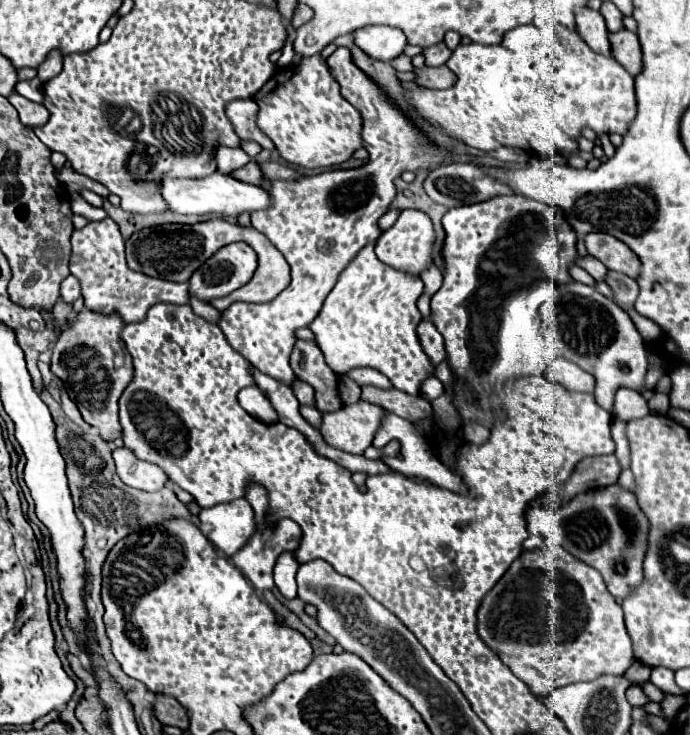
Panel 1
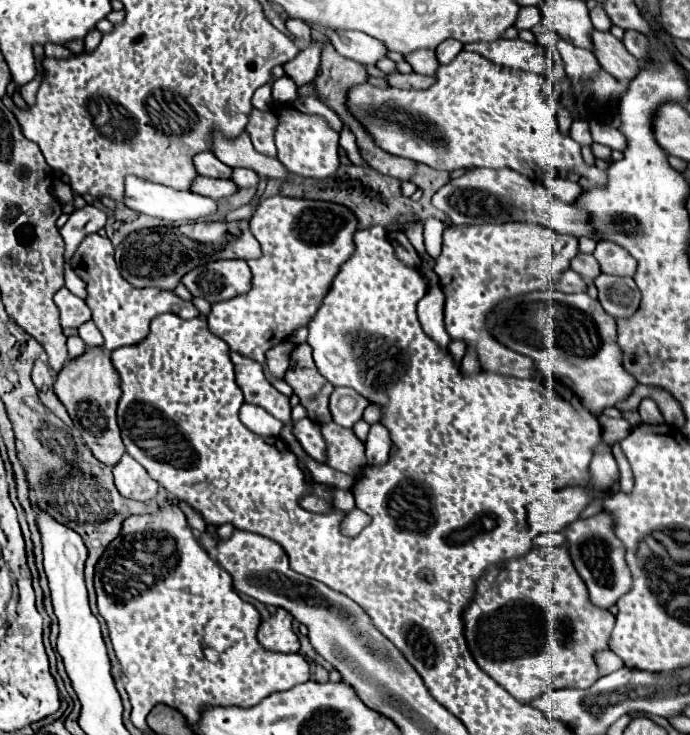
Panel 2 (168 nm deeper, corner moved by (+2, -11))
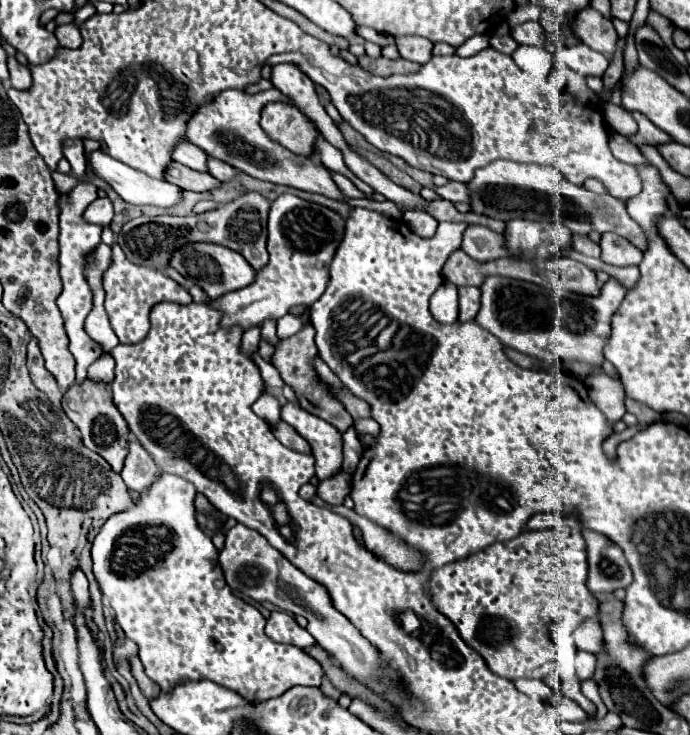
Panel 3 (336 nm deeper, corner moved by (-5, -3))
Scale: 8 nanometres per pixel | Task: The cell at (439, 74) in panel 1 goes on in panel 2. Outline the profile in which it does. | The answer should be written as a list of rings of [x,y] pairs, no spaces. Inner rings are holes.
[[[409,72],[409,74],[387,74],[385,82],[389,86],[395,86],[395,88],[417,88],[417,90],[425,90],[433,84],[433,76],[421,76],[421,74],[415,74],[415,72]]]

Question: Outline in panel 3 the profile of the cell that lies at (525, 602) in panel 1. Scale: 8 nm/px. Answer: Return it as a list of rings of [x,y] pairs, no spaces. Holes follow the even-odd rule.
[[[558,526],[542,532],[524,530],[514,540],[496,542],[466,560],[452,562],[432,574],[428,588],[436,608],[454,622],[464,642],[486,660],[494,674],[512,682],[520,678],[544,680],[554,674],[562,682],[560,692],[576,700],[588,714],[594,714],[596,706],[582,696],[580,682],[574,672],[574,658],[578,652],[578,646],[574,644],[574,630],[588,618],[596,618],[600,622],[600,602],[586,588],[586,580],[586,544],[580,528]]]

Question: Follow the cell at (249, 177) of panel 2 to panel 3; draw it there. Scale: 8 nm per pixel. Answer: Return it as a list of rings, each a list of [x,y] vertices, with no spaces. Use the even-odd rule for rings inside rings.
[[[208,158],[208,172],[212,176],[216,176],[220,182],[230,182],[232,176],[238,176],[236,168],[232,168],[230,164],[224,164],[224,162],[216,160],[216,158]]]

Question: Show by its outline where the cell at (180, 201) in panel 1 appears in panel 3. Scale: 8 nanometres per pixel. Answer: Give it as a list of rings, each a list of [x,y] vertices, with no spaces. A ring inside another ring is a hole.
[[[100,150],[92,152],[90,164],[94,172],[106,180],[128,204],[146,204],[172,208],[184,200],[184,190],[168,184],[166,180],[156,180],[140,170],[134,170]]]

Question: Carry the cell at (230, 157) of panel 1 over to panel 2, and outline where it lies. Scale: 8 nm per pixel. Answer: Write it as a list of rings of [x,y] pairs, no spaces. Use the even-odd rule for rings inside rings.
[[[201,152],[193,158],[193,166],[197,174],[209,176],[209,178],[229,178],[229,172],[233,172],[229,166],[221,164],[211,152]]]

